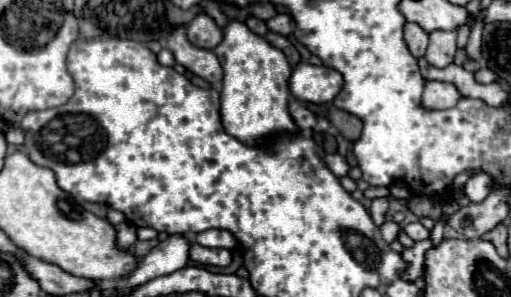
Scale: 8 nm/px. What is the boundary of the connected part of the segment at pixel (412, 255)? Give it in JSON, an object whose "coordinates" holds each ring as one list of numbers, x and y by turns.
{"coordinates":[[425,239,425,241,417,241,413,247,409,249,403,249,403,259,409,263,407,267,407,273,403,273,403,279,407,281,415,281,419,275,421,275,421,269,423,269,423,263,425,263,425,251,431,249,431,241]]}

